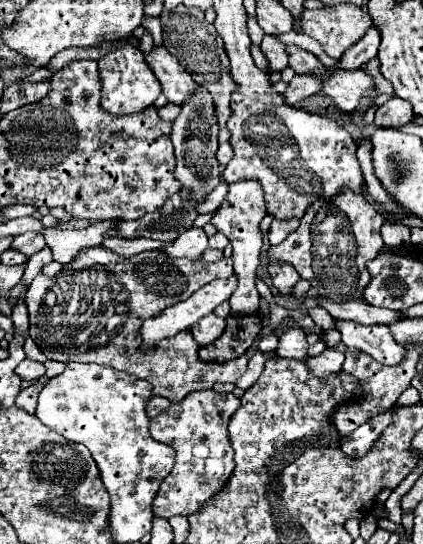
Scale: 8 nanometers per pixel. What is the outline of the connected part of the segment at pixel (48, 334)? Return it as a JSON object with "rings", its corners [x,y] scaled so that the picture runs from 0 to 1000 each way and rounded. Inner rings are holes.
{"rings":[[[243,450],[234,454],[210,454],[187,465],[187,472],[168,483],[154,487],[149,498],[139,498],[130,509],[106,509],[87,506],[78,520],[64,531],[59,557],[69,568],[69,616],[83,623],[92,642],[111,653],[111,660],[163,667],[163,664],[187,664],[187,667],[229,667],[229,671],[253,671],[296,686],[310,686],[329,697],[343,697],[362,708],[366,726],[381,726],[400,733],[404,741],[423,741],[437,722],[470,719],[470,715],[499,715],[504,704],[556,704],[579,682],[584,682],[584,653],[551,660],[541,667],[480,667],[466,656],[470,634],[461,631],[452,608],[433,608],[418,619],[385,623],[371,631],[366,645],[333,653],[324,638],[333,634],[333,616],[329,605],[338,590],[357,579],[371,579],[390,564],[433,553],[452,546],[456,535],[470,528],[499,520],[504,513],[537,513],[551,506],[551,472],[527,472],[522,480],[508,483],[461,483],[447,476],[400,476],[381,461],[338,461],[319,472],[281,472],[267,461],[248,458]]]}

